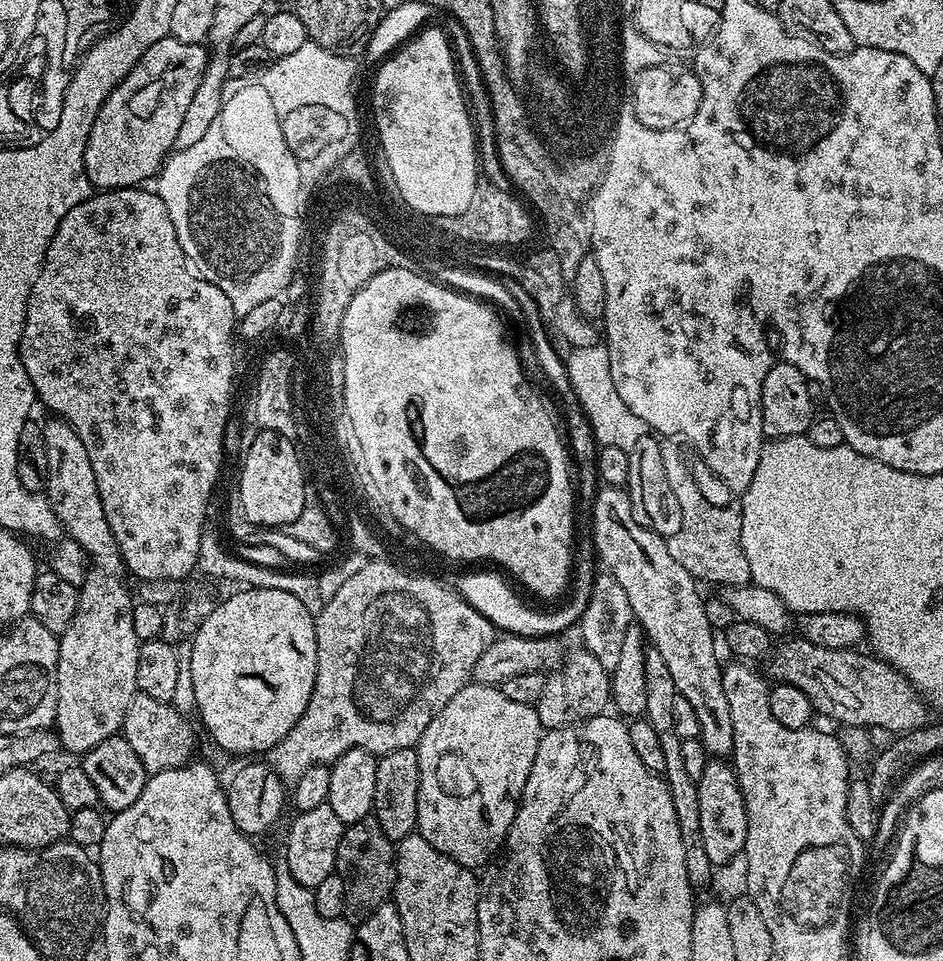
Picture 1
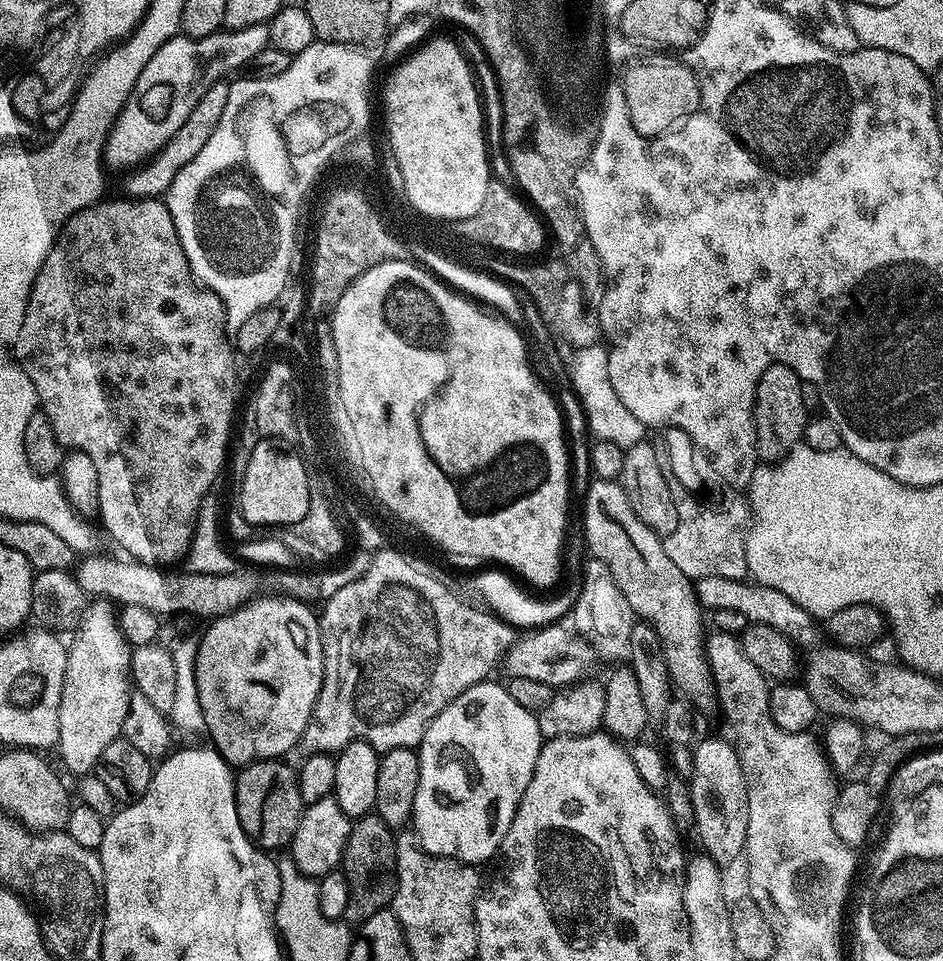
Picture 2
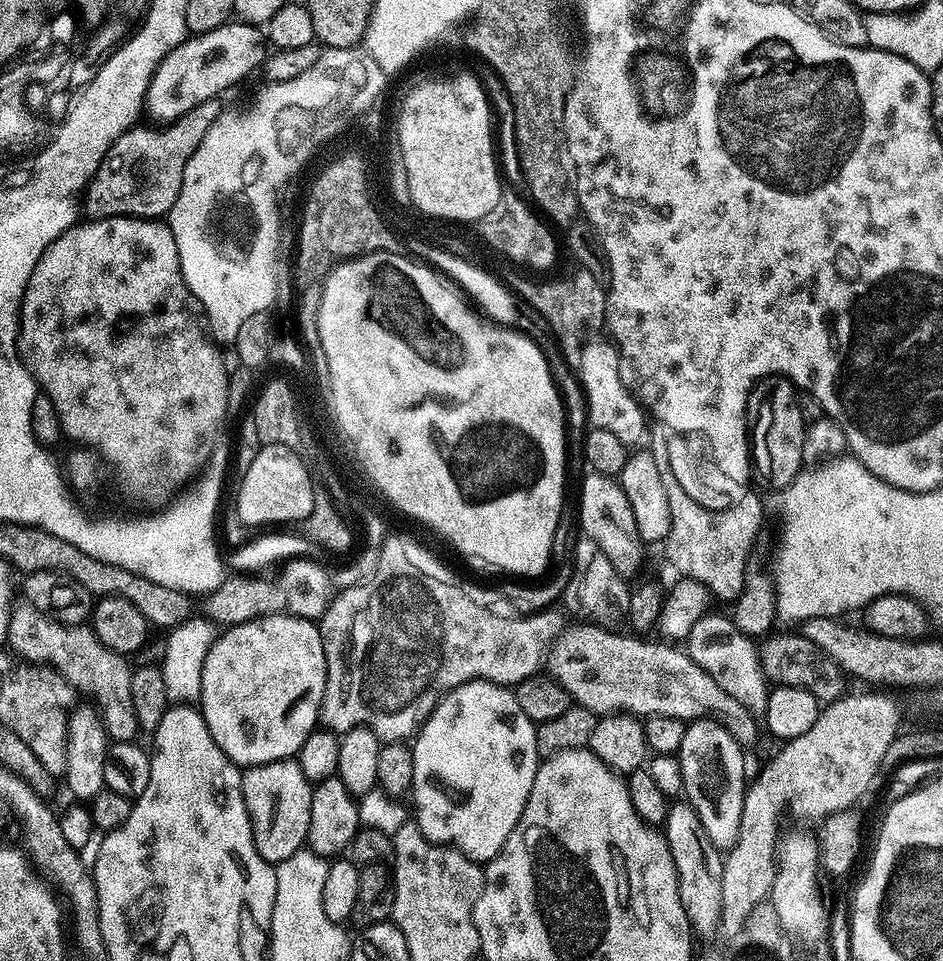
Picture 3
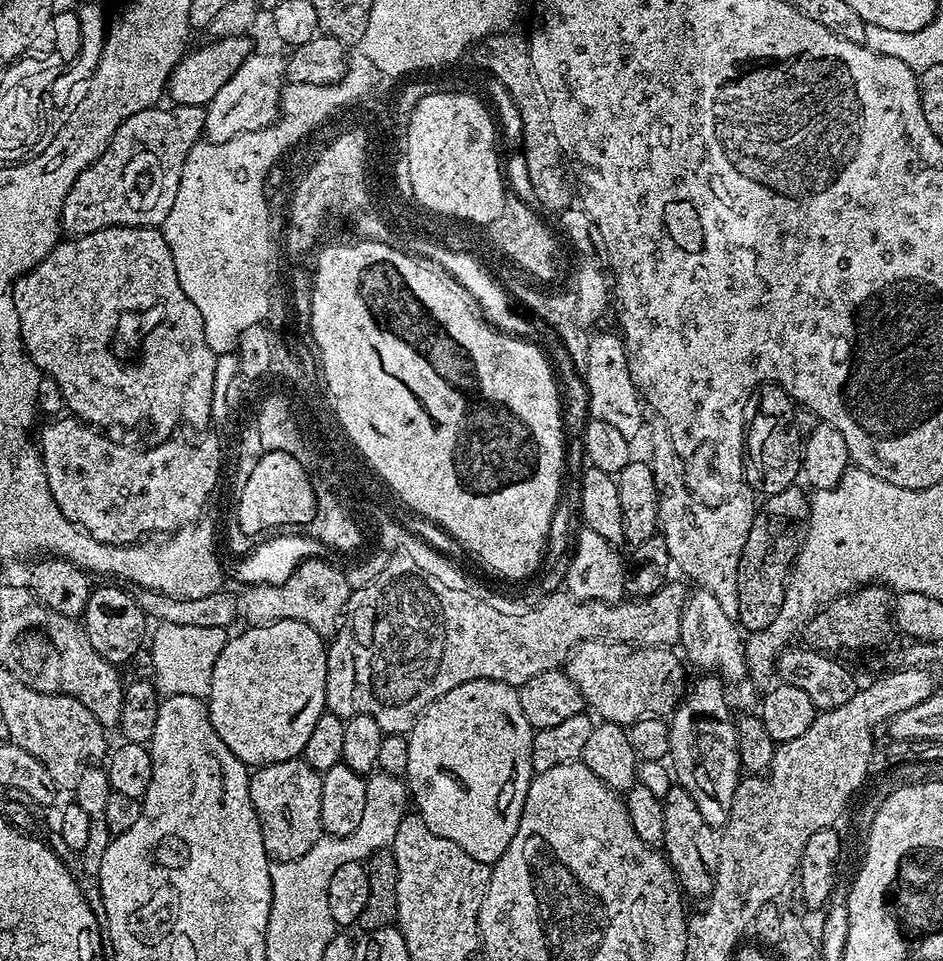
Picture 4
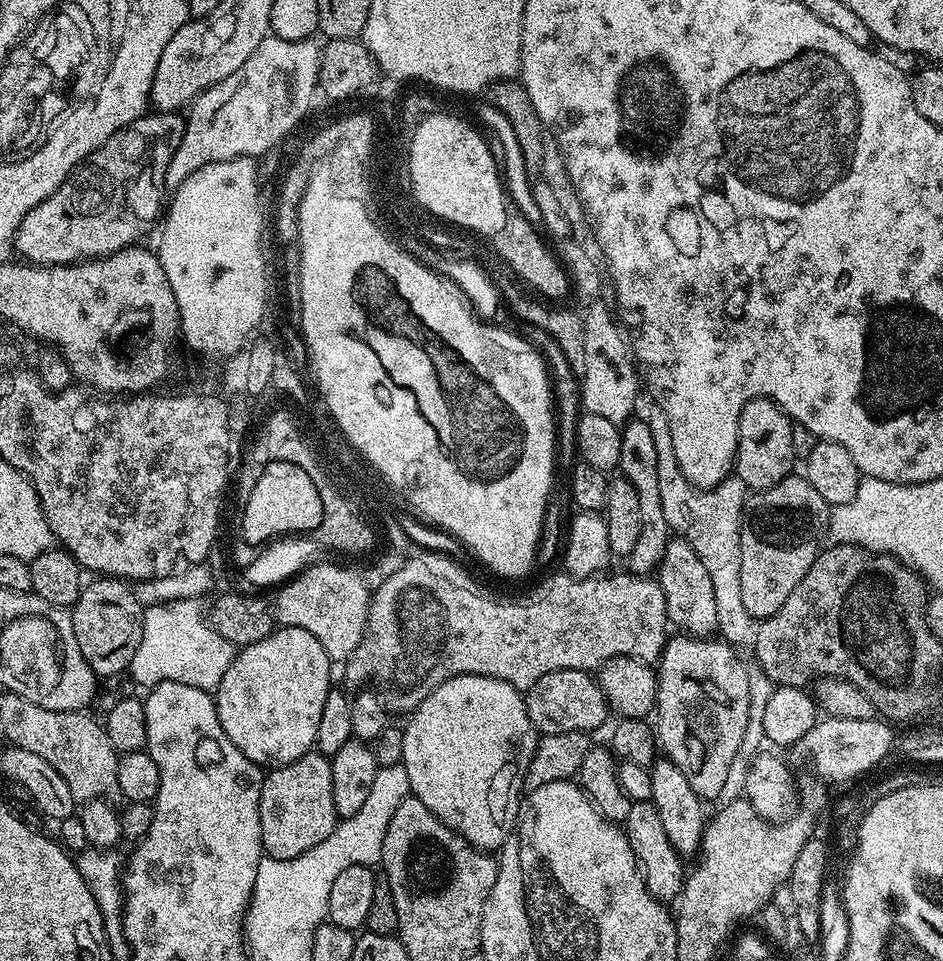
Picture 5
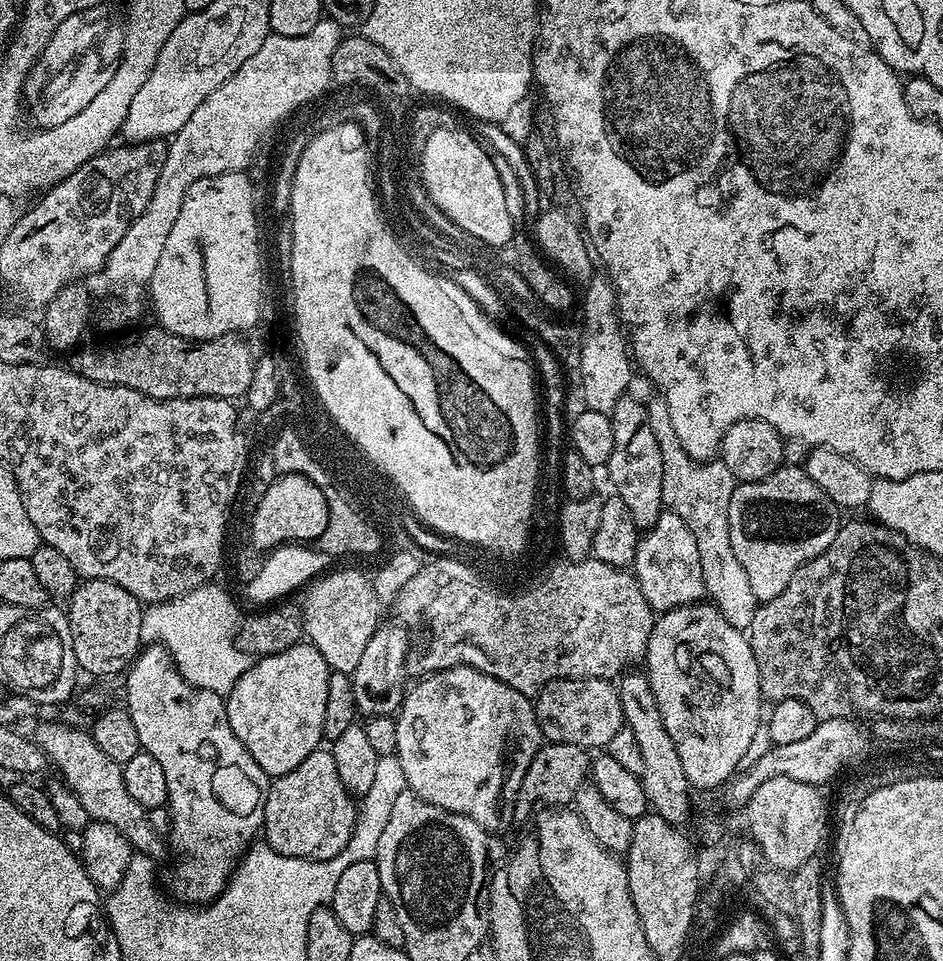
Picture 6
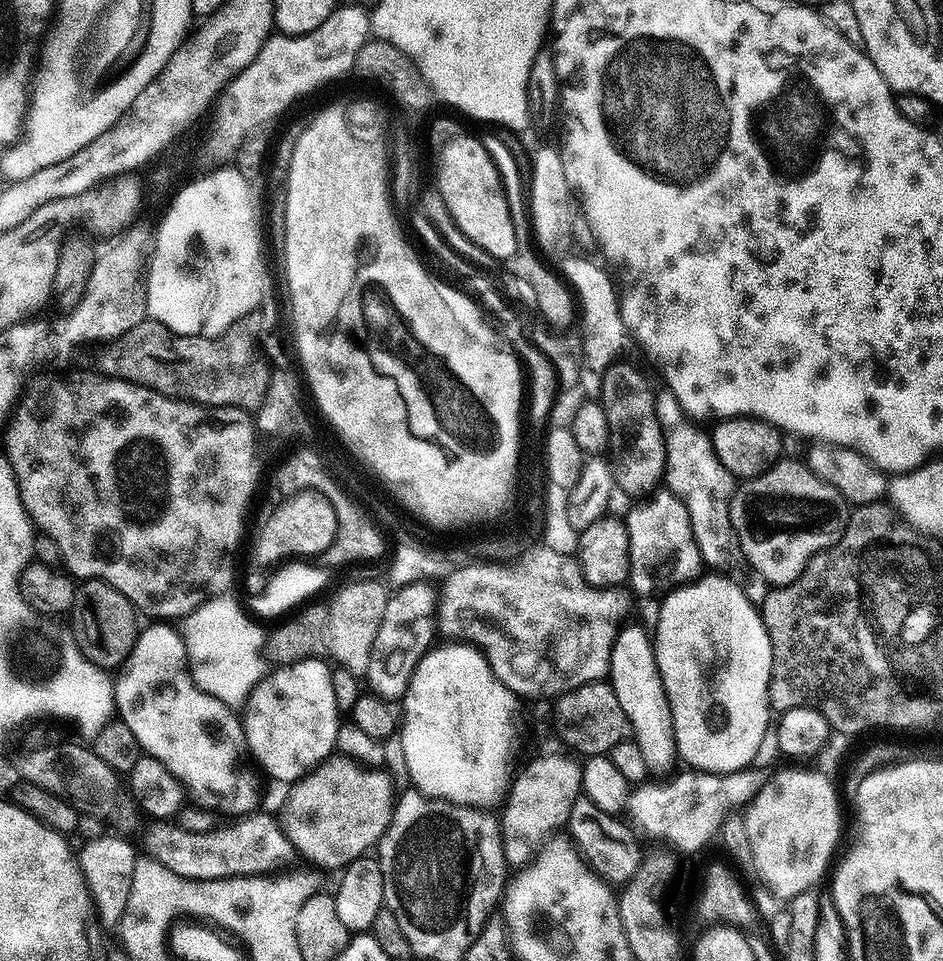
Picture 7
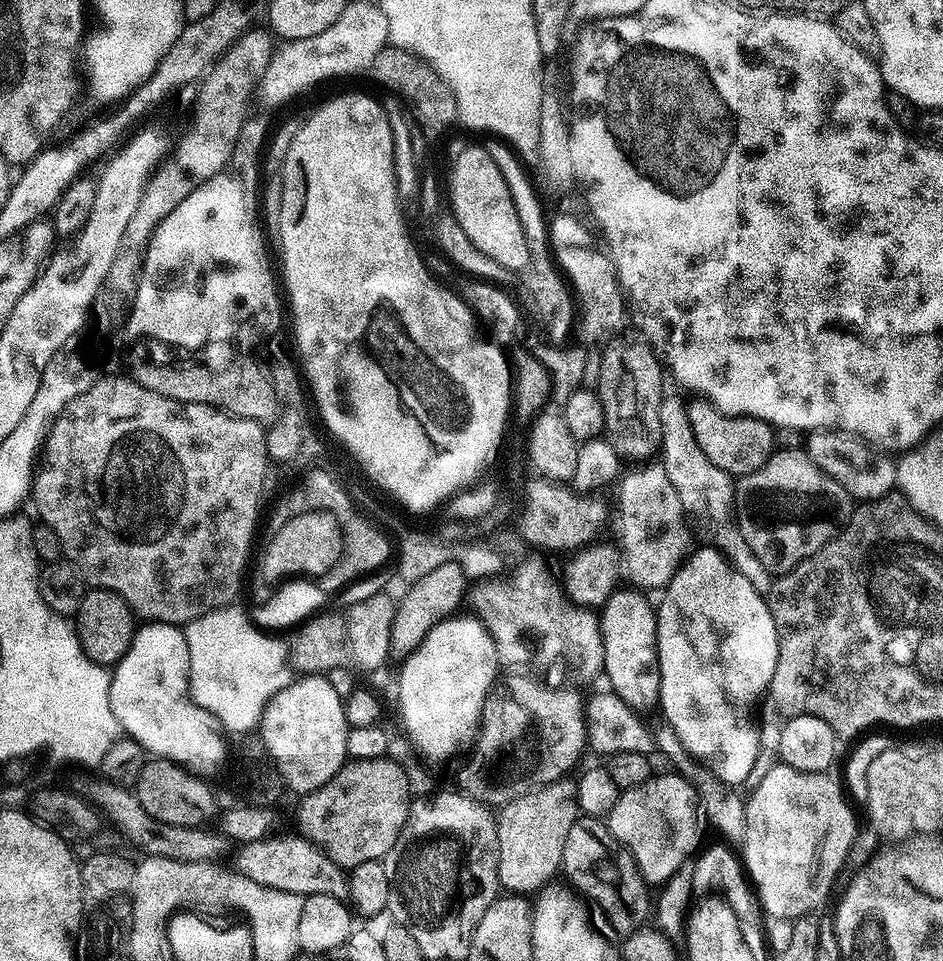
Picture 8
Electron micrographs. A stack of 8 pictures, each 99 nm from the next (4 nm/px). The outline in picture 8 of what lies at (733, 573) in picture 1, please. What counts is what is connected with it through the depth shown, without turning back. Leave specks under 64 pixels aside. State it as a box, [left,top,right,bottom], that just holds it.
[660,395,773,594]

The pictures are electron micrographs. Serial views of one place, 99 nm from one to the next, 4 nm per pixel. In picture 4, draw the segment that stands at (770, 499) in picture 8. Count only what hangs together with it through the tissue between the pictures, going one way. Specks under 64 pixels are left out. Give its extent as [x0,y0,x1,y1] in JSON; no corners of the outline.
[735,486,810,633]

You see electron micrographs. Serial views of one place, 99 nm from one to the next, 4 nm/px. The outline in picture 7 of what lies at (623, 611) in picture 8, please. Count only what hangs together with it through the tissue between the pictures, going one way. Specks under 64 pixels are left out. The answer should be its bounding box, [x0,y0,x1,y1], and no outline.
[607,624,678,778]

